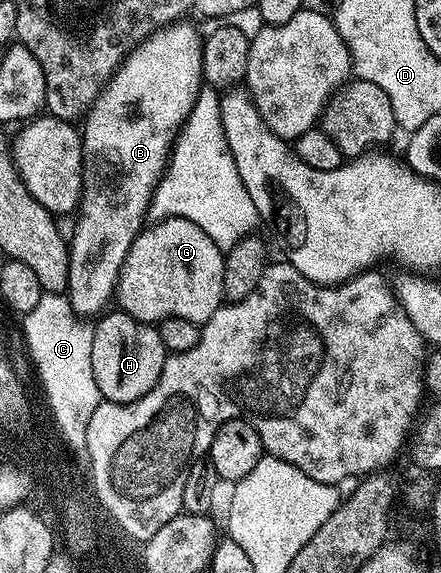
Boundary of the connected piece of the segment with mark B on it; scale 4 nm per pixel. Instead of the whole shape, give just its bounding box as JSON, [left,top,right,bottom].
[66,22,204,314]

